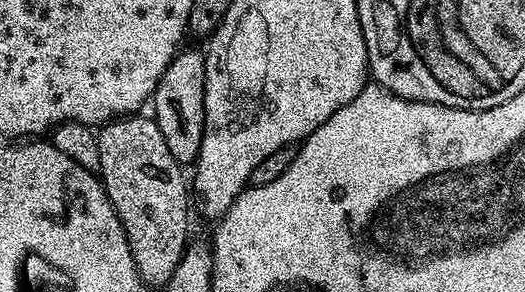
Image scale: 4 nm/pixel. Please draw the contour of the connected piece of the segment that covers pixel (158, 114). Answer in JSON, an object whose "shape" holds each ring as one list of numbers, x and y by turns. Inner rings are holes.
{"shape":[[181,48,173,61,166,67,156,92,150,98,150,109,154,114,158,130,166,141,174,159,181,163,195,162,202,147,204,134,204,92,206,91,205,54,196,49]]}

